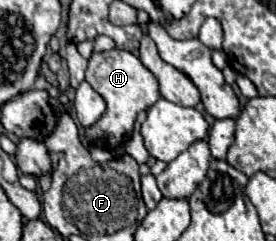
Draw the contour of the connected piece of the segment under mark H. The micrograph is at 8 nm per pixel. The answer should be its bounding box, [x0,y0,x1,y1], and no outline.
[86,50,158,152]

